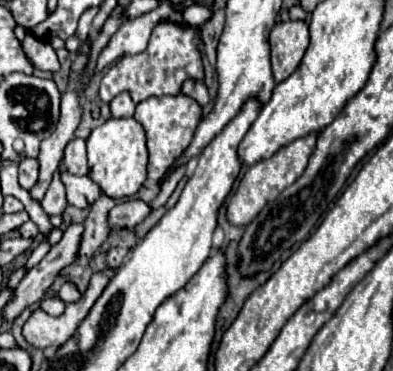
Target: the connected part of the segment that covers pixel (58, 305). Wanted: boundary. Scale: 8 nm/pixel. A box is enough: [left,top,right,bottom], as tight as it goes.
[40,298,66,316]

